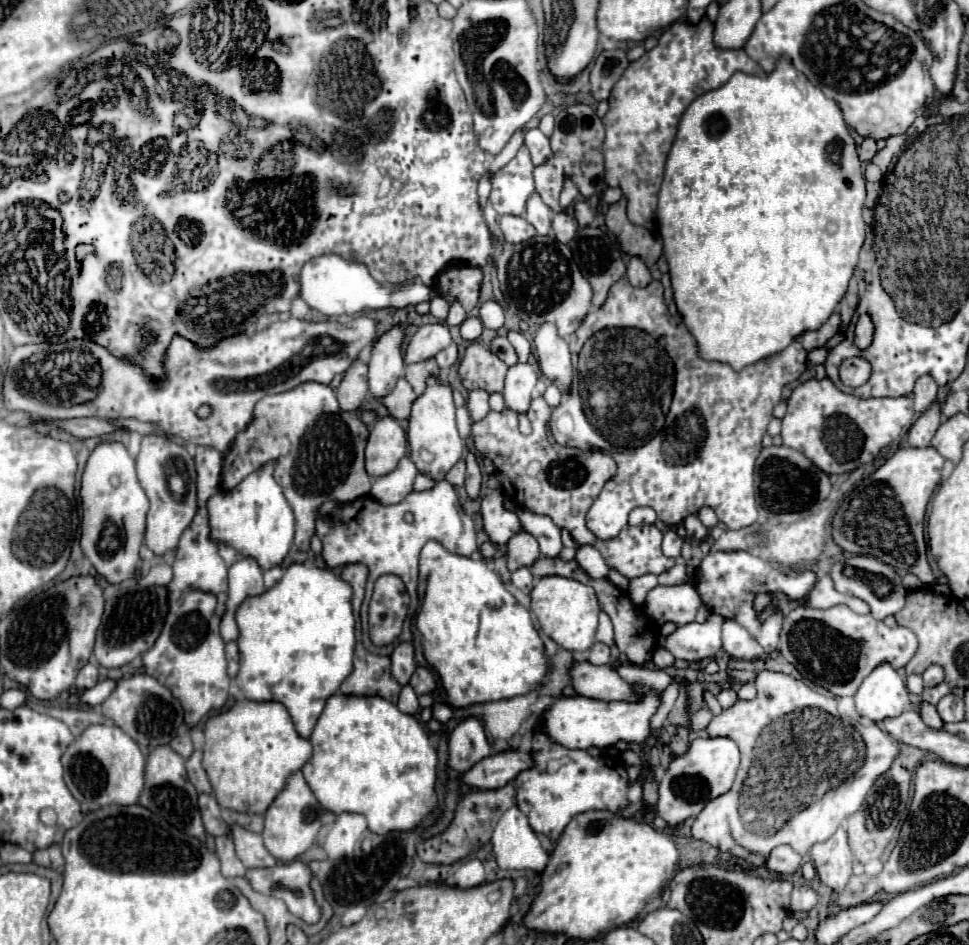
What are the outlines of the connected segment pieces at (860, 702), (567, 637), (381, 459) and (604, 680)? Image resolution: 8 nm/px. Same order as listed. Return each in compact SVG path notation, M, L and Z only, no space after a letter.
M881 664L859 686L855 704L857 710L873 722L899 716L909 708L909 692L905 688L905 680L893 666Z
M545 576L531 590L531 612L535 614L543 634L553 638L561 648L571 652L585 652L593 646L599 602L591 586L563 576Z
M385 416L375 422L369 432L365 448L365 470L371 478L389 474L395 470L397 462L407 454L407 438L399 422Z
M575 662L571 668L571 682L577 694L595 700L623 700L641 702L643 694L625 682L613 664L595 666L591 662Z

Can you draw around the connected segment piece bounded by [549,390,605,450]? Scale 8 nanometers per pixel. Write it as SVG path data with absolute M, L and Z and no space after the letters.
M567 392L561 398L561 404L553 410L551 414L551 432L555 440L561 446L575 446L583 450L603 450L601 444L605 438L593 430L593 426L587 422L583 408L581 408L581 398L577 392Z

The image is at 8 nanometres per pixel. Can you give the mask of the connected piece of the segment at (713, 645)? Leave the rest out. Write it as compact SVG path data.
M709 614L707 622L679 626L671 636L665 638L665 648L679 660L701 662L713 658L721 650L721 624L719 614Z

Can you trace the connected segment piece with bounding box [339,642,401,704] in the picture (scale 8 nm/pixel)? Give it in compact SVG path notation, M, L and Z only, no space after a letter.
M361 642L355 648L355 670L341 684L341 694L347 696L381 696L397 702L401 686L391 674L391 660L387 656L369 654Z

